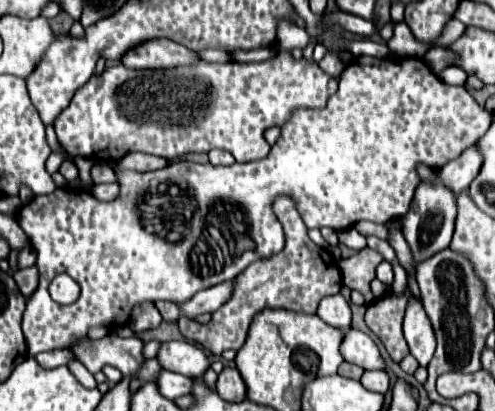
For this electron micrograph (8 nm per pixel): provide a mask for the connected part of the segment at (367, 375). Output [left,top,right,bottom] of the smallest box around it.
[360,371,388,393]

